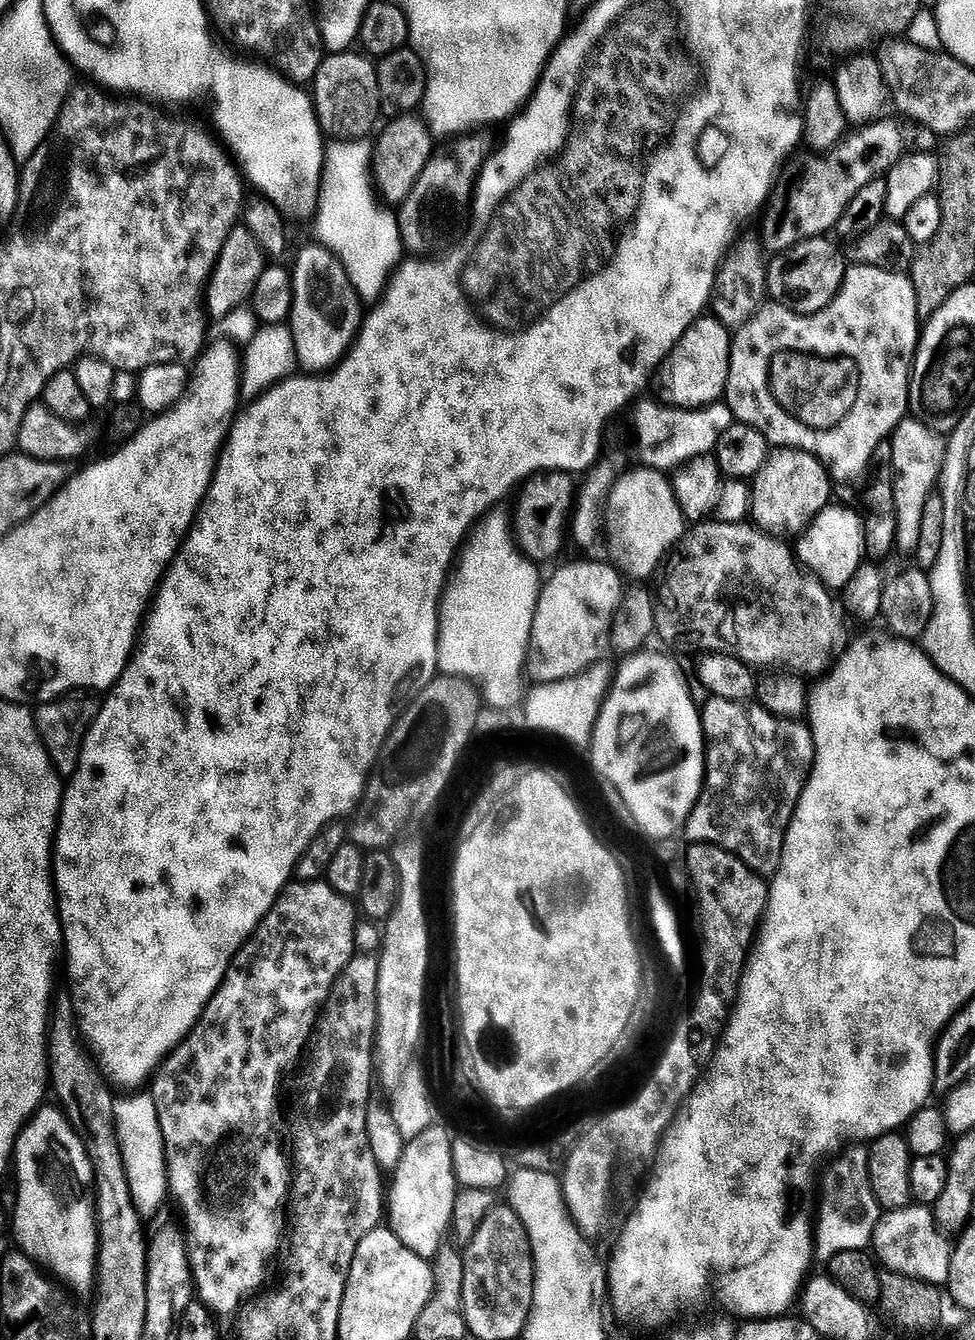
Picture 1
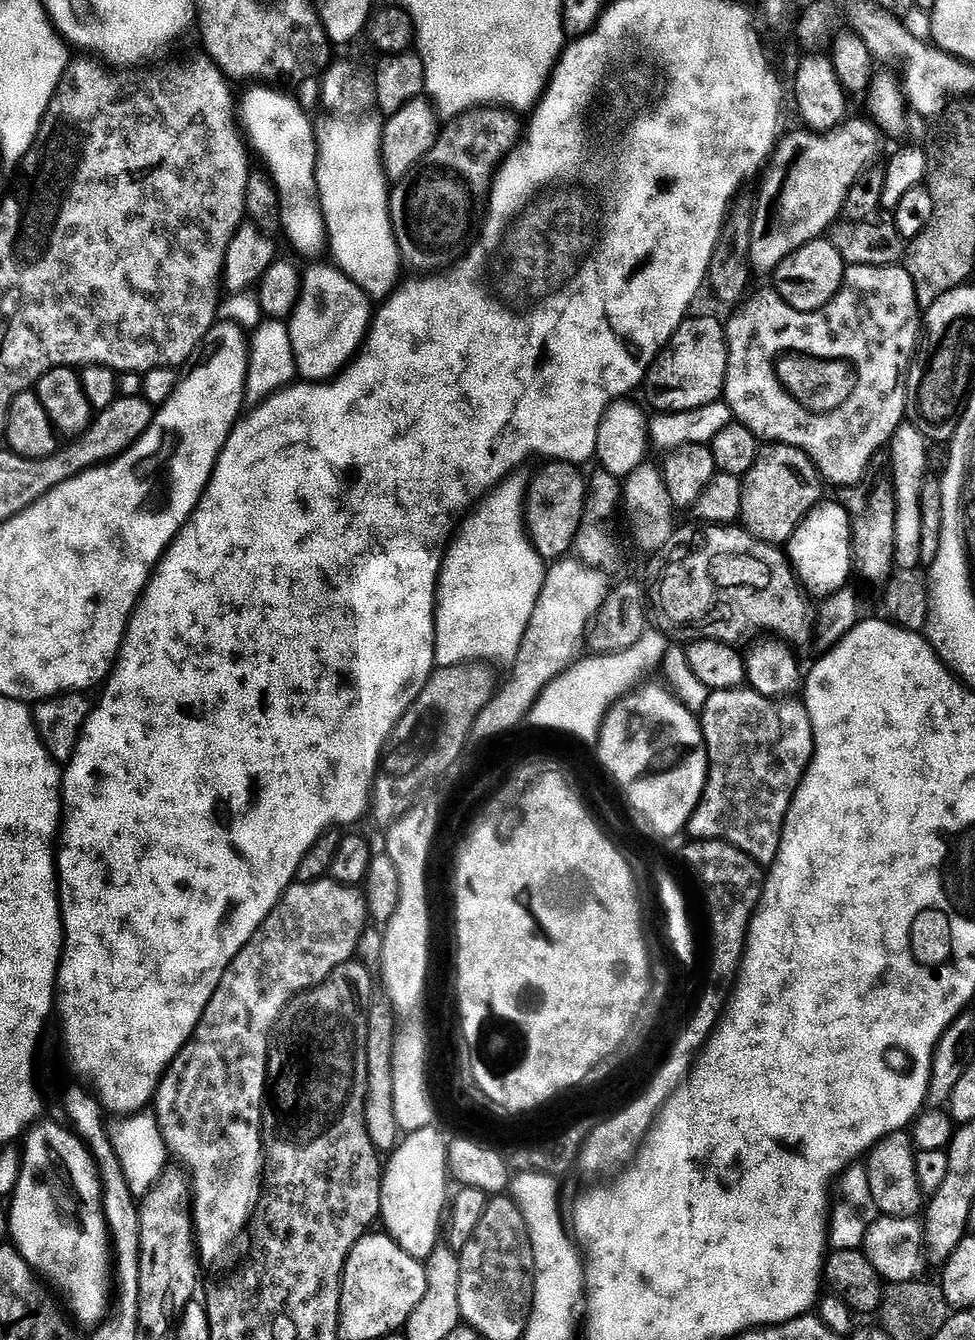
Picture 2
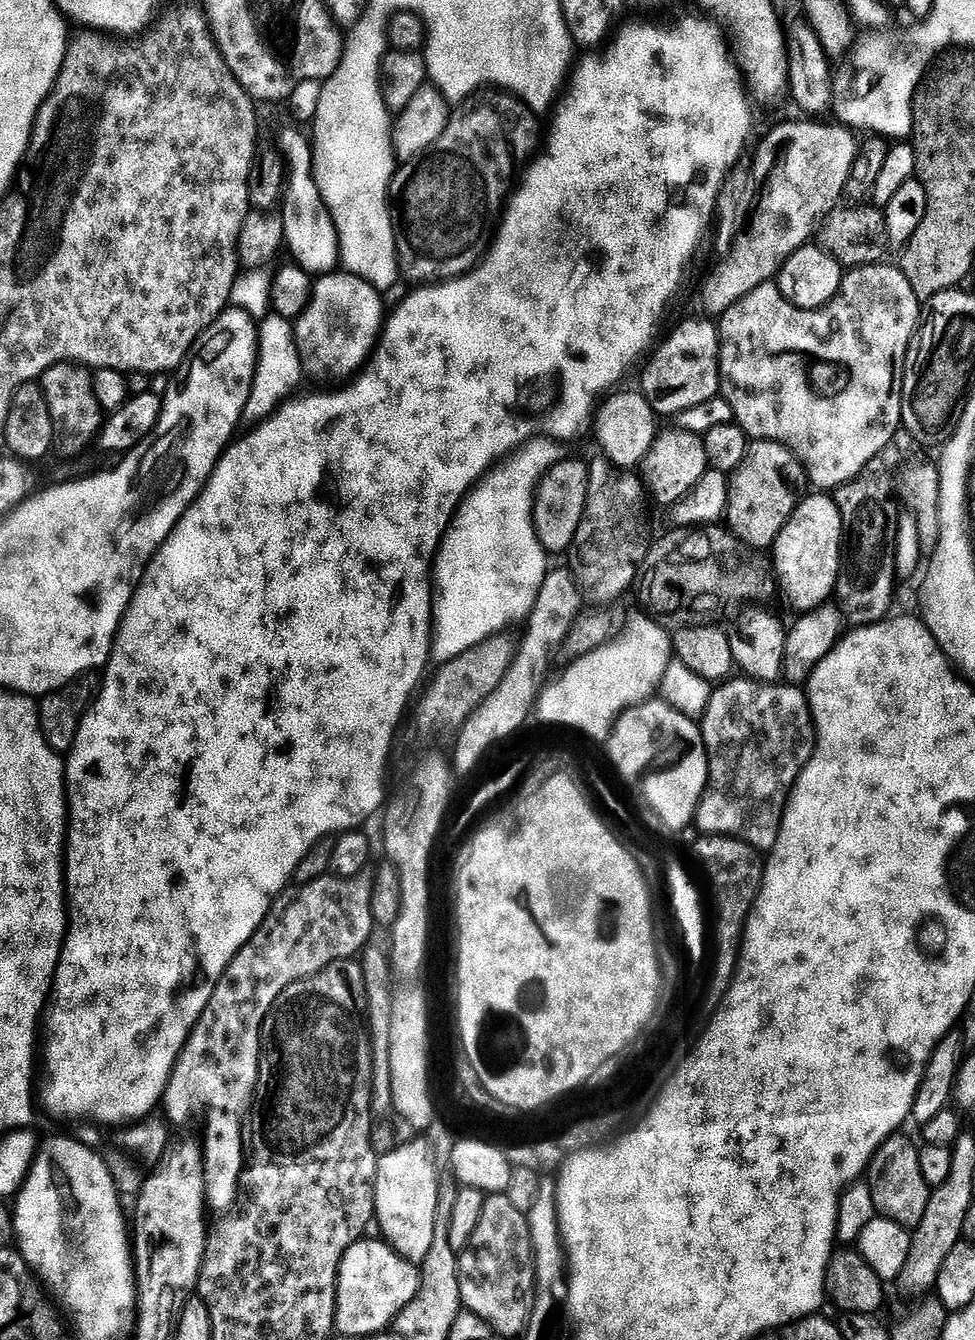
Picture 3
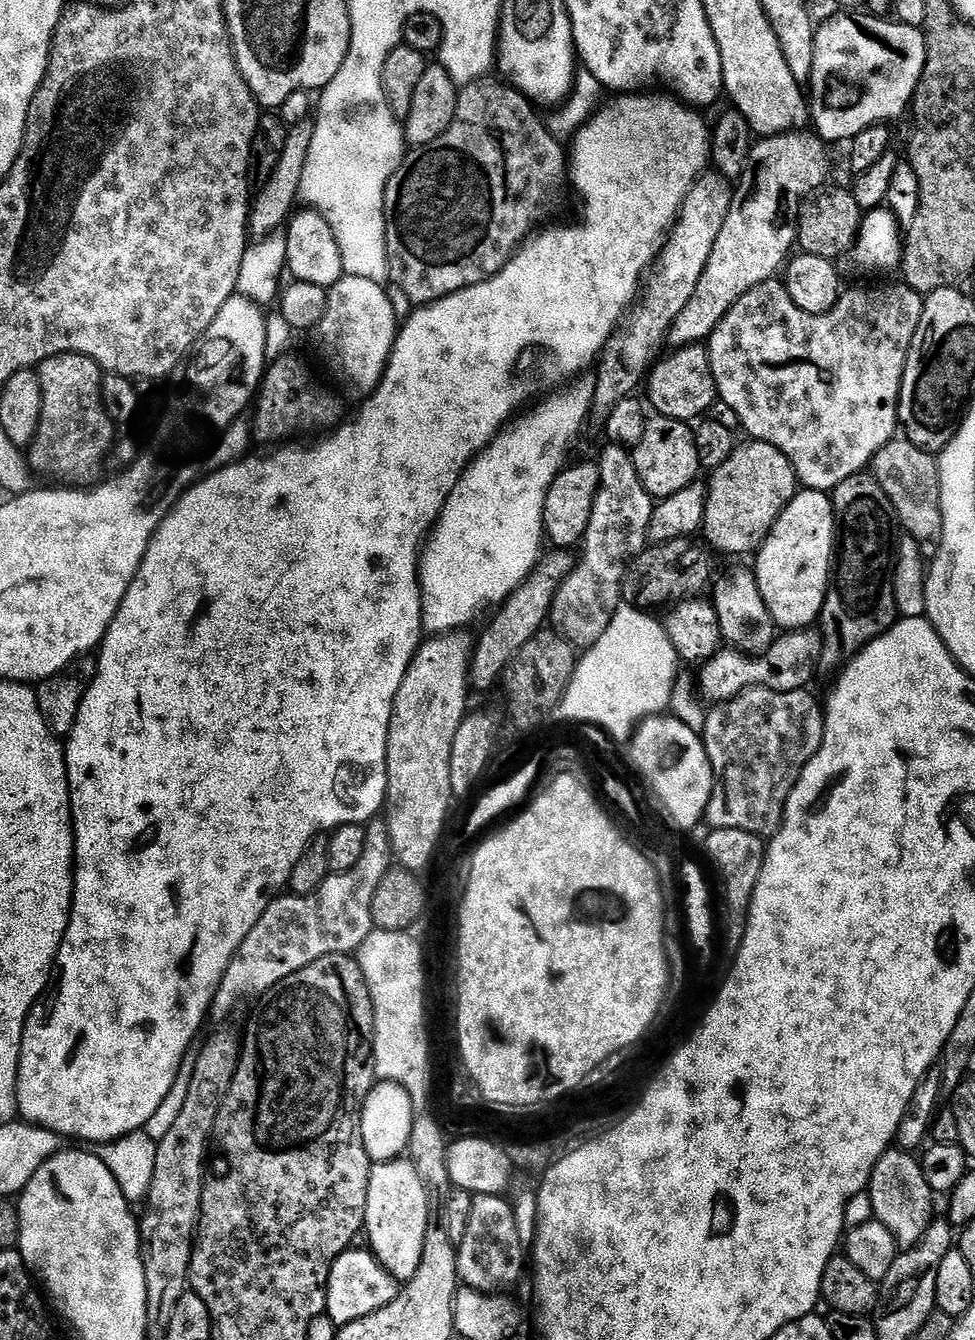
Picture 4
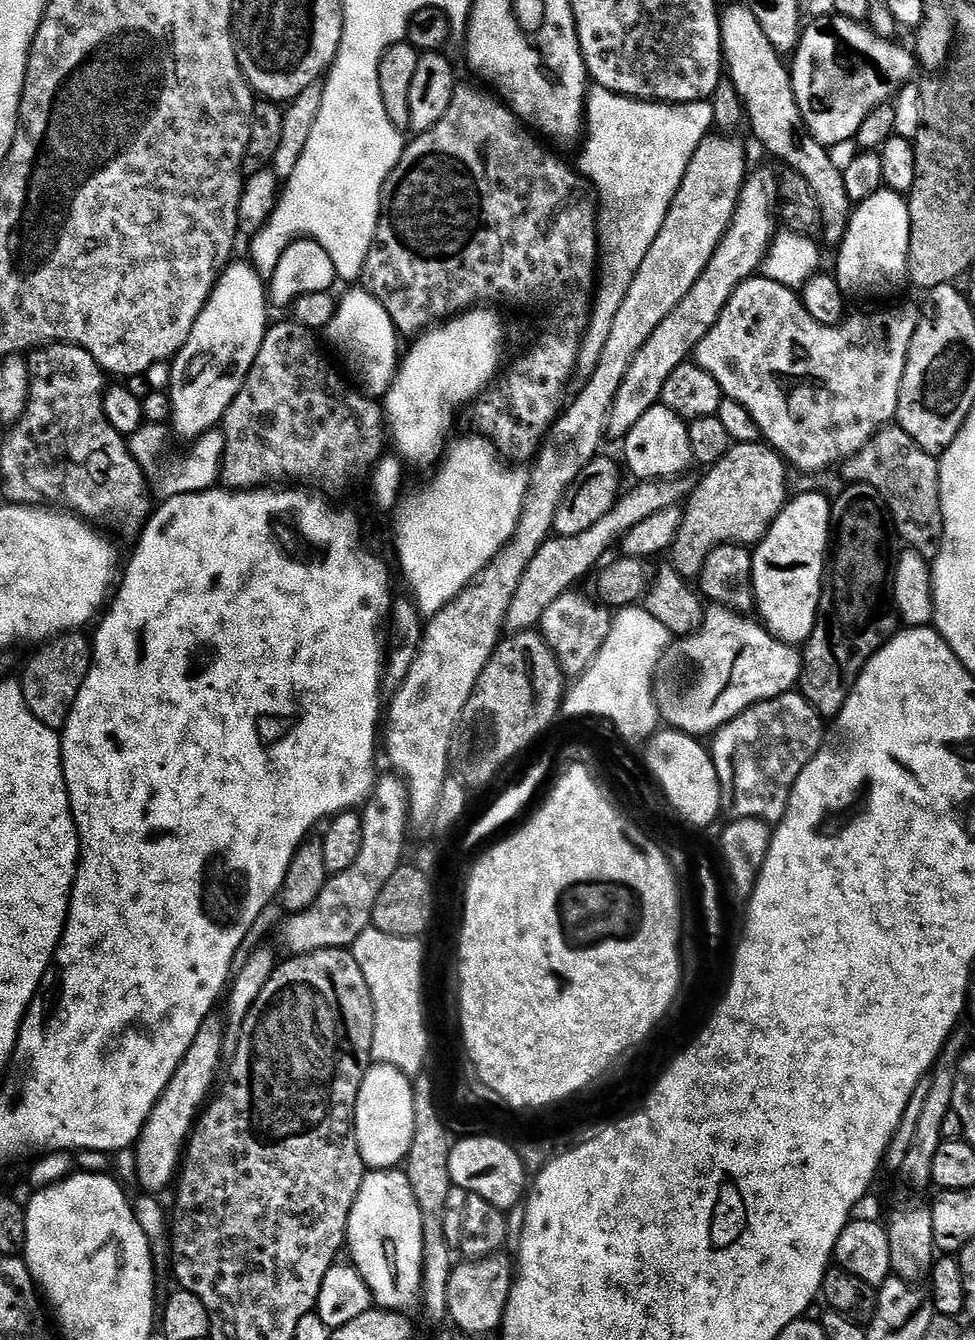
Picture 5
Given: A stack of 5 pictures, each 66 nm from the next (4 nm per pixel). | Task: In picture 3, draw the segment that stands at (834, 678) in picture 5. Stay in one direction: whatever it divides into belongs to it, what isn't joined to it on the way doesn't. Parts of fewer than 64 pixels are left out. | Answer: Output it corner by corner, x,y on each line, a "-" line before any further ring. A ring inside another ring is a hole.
881,454
875,456
866,467
854,479
849,480
846,484
841,484
839,488
835,489
834,499
838,506
838,514
842,514
842,530
844,531
844,538
842,541
842,563
840,565
840,575
836,577
836,586
834,589
834,600
838,605
838,611
845,621
848,620
852,626
865,626
868,624
877,624
880,620
889,619
892,608
892,591
898,587
896,578
896,535
898,534
898,526
902,519
902,508
898,503
898,497
894,491
894,468
888,465
887,455

